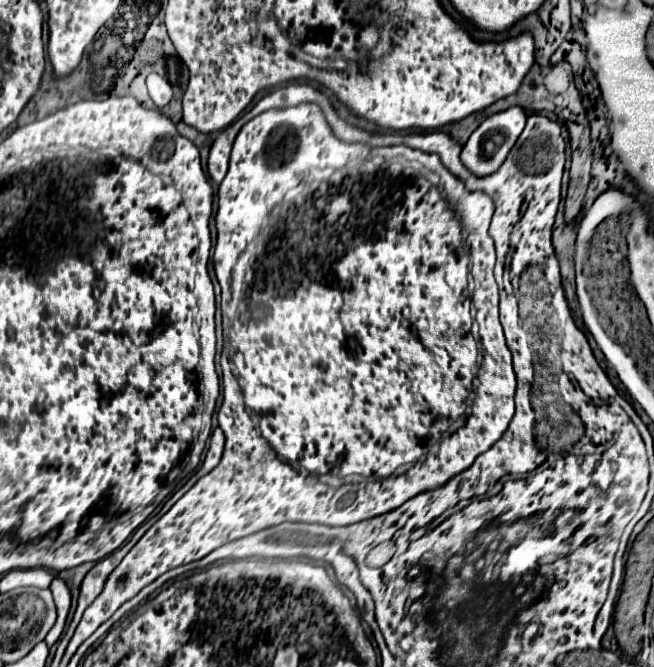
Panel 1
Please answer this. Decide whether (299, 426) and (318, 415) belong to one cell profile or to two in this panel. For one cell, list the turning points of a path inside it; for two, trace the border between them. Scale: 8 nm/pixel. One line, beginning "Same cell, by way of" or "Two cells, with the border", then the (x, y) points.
Same cell, by way of (298, 418), (313, 404)

